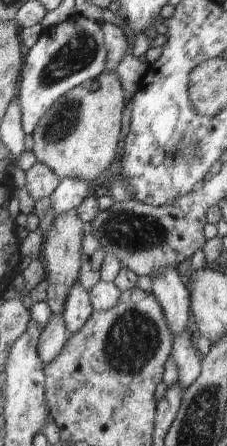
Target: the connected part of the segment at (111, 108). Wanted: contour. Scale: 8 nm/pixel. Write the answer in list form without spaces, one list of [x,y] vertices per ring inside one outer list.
[[[105,70],[99,77],[84,81],[62,95],[33,130],[33,155],[37,162],[50,167],[62,180],[81,178],[95,185],[98,177],[109,170],[115,160],[125,90],[116,72]]]

